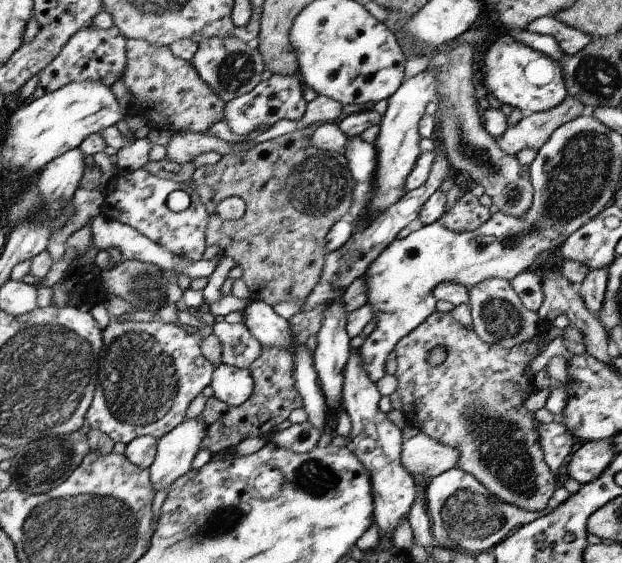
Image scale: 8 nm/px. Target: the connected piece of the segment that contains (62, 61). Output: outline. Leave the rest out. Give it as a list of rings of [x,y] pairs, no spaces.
[[[113,26],[109,29],[87,27],[73,34],[57,58],[39,74],[39,84],[33,92],[33,98],[37,99],[71,82],[83,82],[83,80],[95,80],[101,84],[112,86],[124,76],[127,56],[125,46],[128,39],[124,38],[120,31]]]

